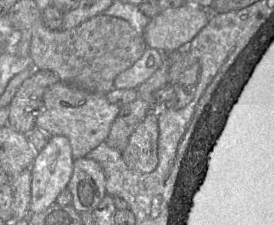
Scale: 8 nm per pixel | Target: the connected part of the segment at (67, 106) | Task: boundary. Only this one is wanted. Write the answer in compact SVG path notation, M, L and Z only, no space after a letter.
M58 81L44 94L43 107L36 119L36 128L52 136L65 136L70 142L74 159L87 157L91 150L106 142L112 123L121 109L111 104L105 95Z

